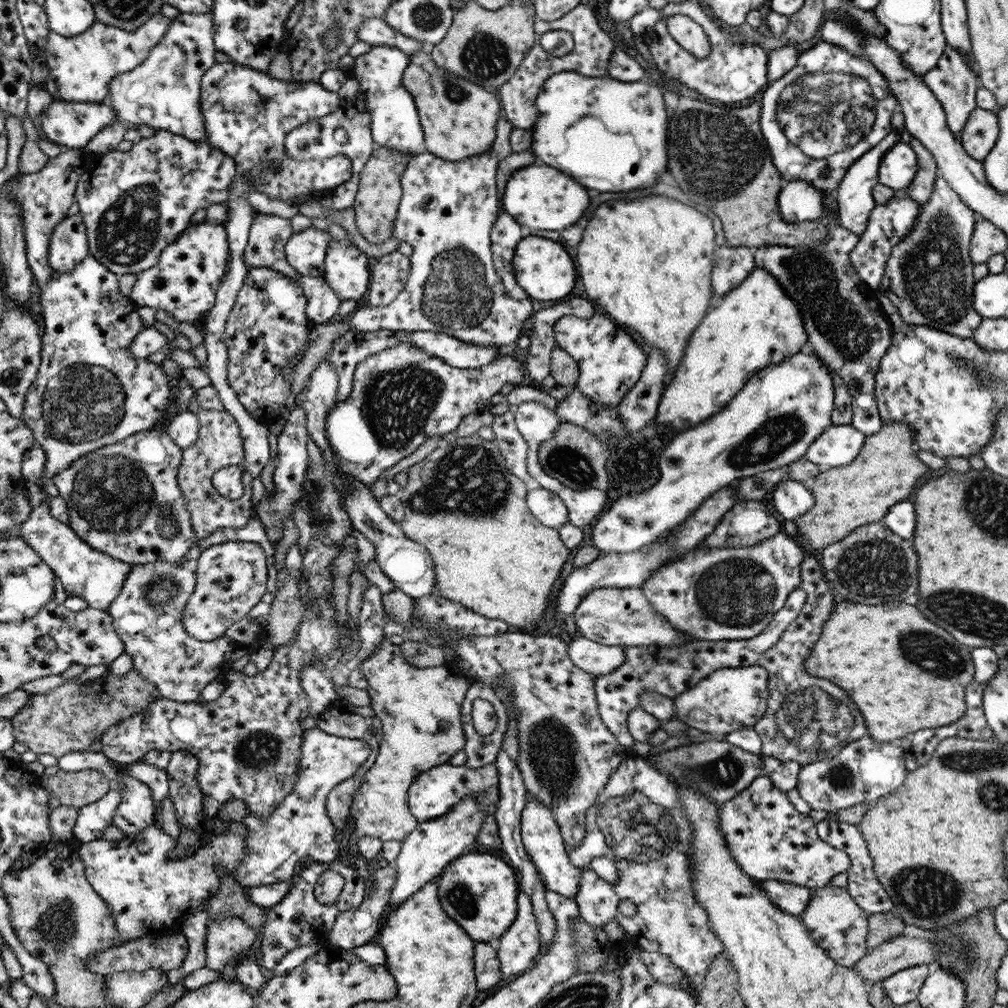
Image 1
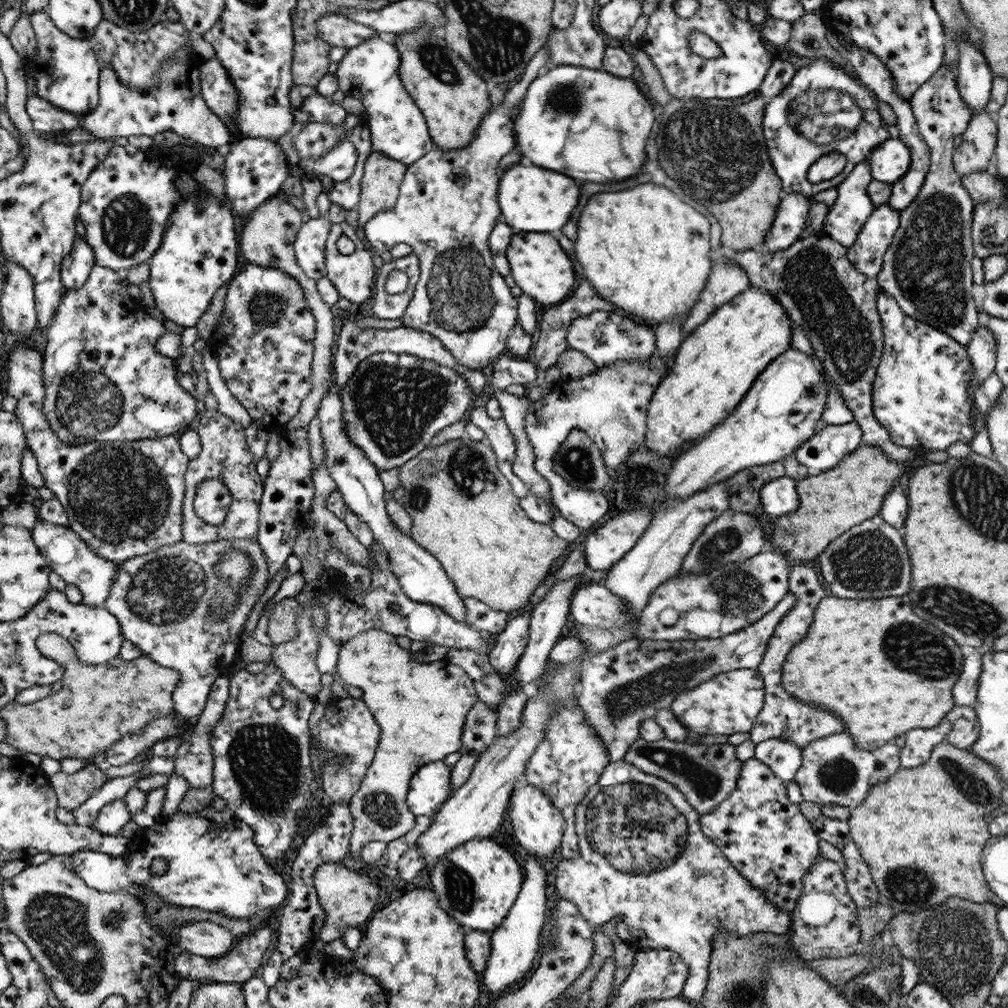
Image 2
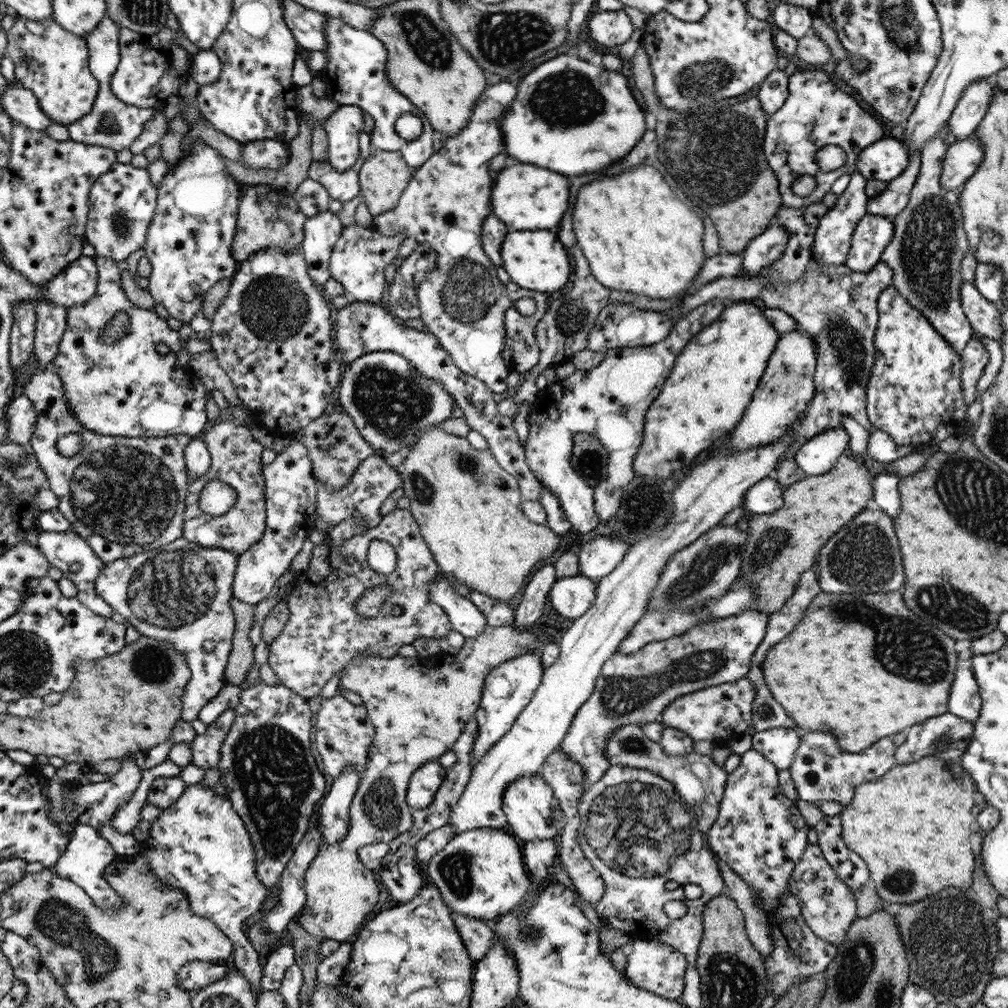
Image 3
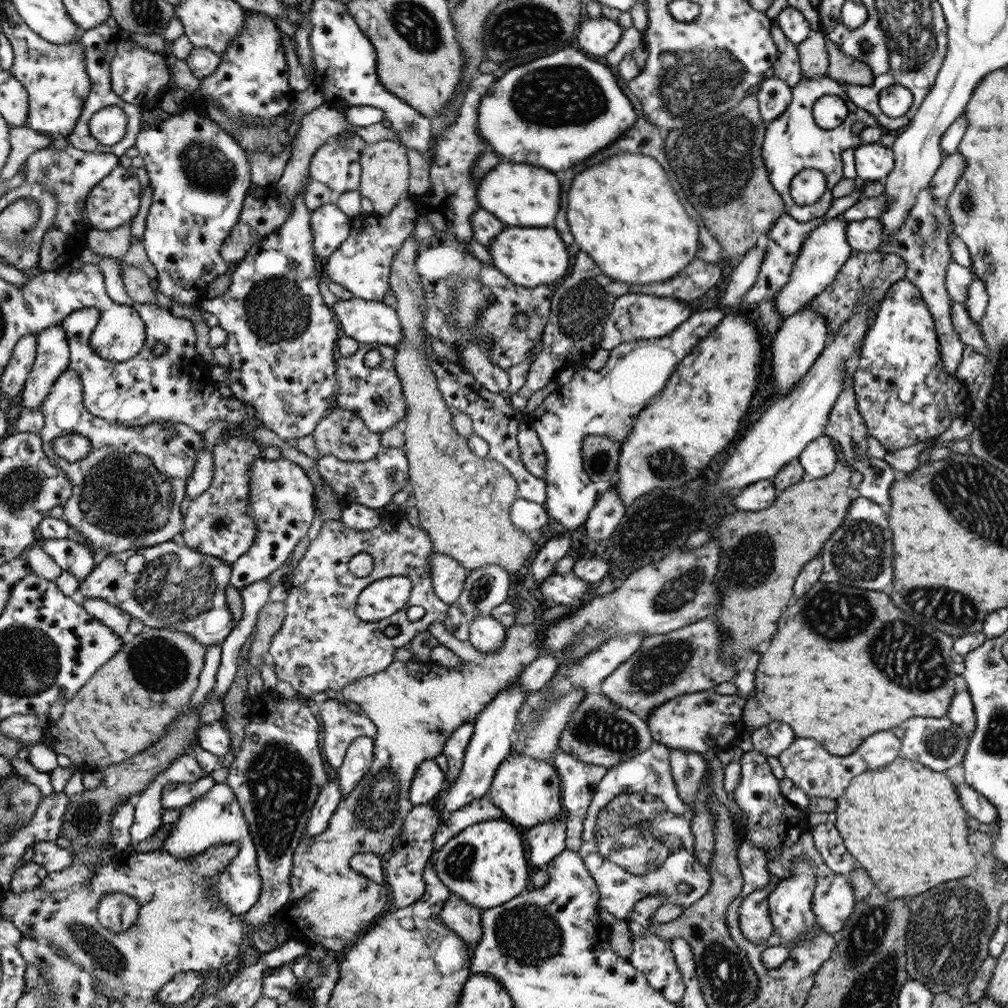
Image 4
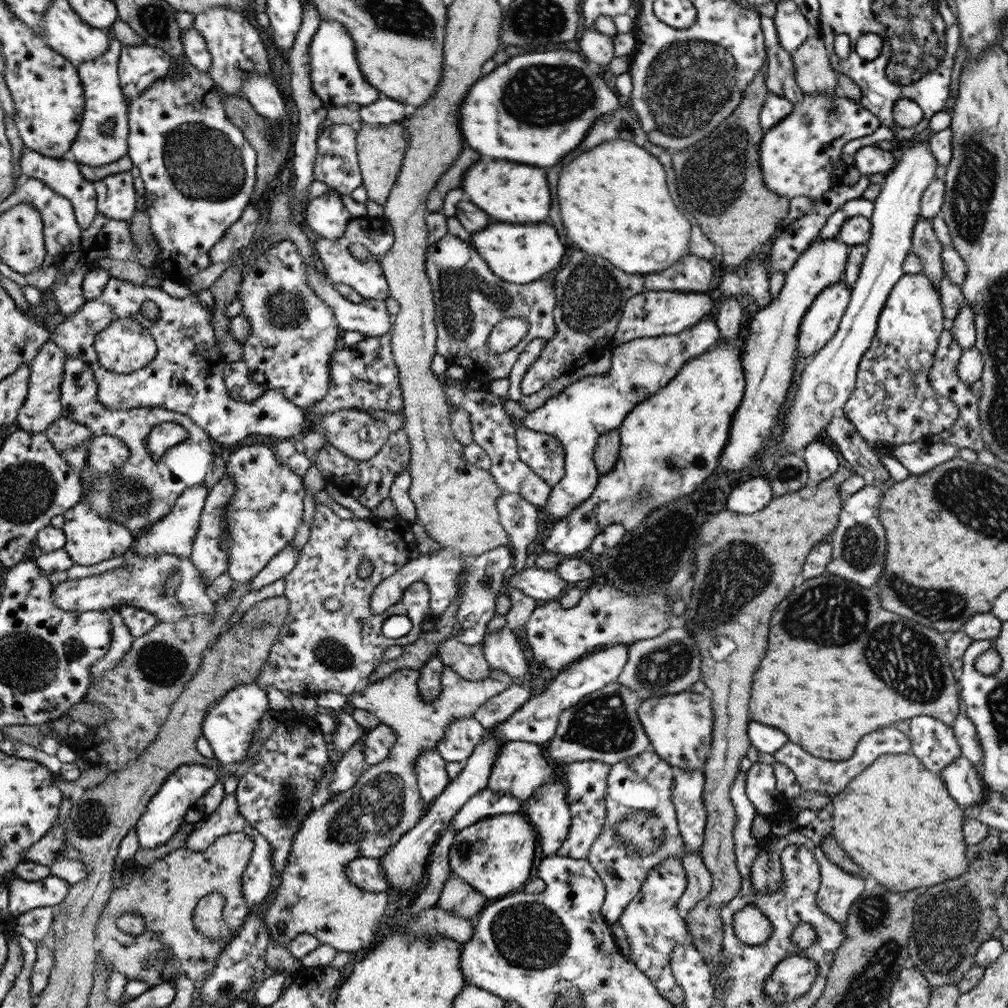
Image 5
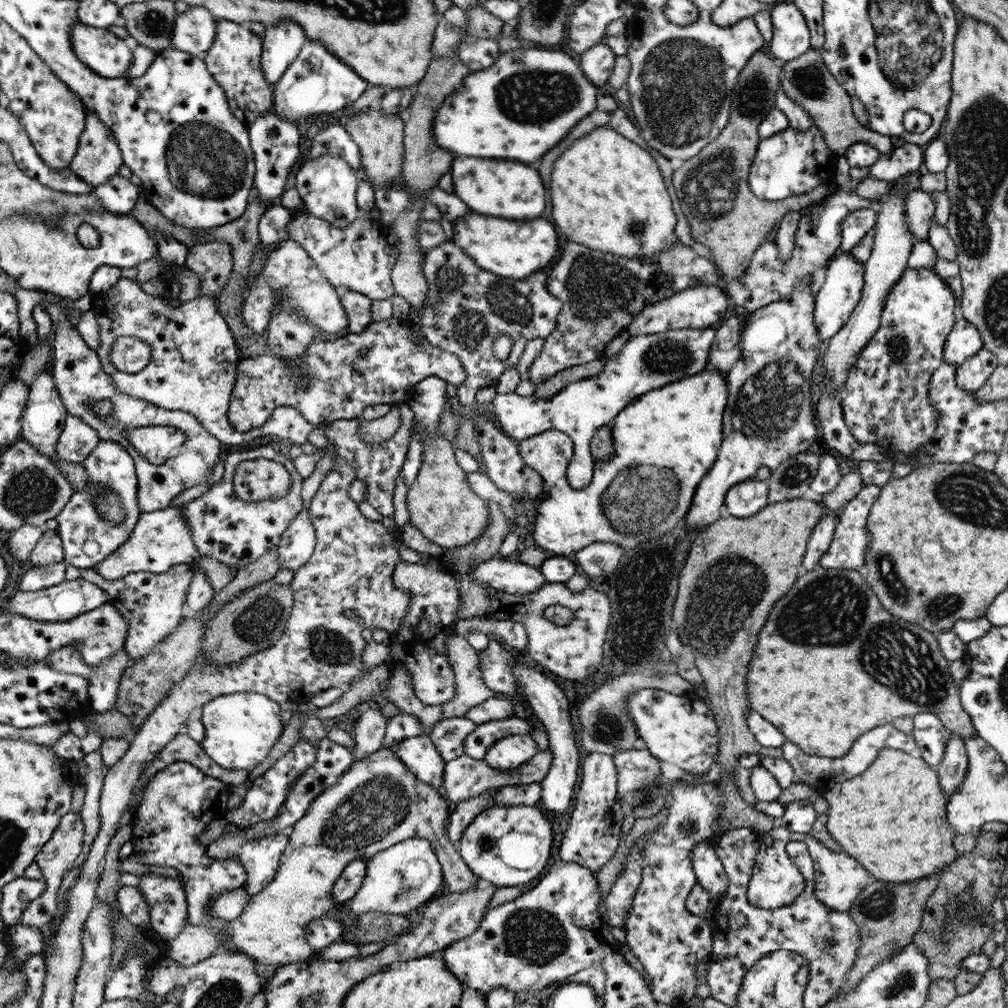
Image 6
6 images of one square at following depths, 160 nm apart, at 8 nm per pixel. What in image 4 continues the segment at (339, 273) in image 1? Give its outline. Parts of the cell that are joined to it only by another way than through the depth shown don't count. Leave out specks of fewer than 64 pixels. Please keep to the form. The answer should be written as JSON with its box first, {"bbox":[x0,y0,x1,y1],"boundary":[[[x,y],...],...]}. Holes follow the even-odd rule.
{"bbox":[323,197,419,302],"boundary":[[[409,197],[402,198],[386,217],[376,212],[372,215],[355,215],[350,219],[351,233],[347,241],[323,262],[326,279],[344,286],[355,298],[383,302],[388,292],[390,264],[394,262],[404,242],[415,234],[415,225],[419,216]]]}

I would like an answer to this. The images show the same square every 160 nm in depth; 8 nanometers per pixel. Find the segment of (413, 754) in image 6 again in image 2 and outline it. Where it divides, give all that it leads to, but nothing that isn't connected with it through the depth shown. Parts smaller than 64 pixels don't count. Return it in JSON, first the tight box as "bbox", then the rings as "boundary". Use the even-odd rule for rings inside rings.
{"bbox":[407,762,453,816],"boundary":[[[430,762],[412,776],[407,793],[409,811],[416,816],[436,813],[453,792],[451,766]]]}

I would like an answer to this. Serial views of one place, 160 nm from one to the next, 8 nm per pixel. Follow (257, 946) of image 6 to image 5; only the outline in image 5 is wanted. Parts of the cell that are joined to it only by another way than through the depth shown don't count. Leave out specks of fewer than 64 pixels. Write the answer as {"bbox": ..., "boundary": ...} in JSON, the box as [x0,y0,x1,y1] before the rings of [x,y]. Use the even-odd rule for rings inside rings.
{"bbox":[194,667,515,952],"boundary":[[[445,667],[442,673],[443,689],[435,700],[427,700],[423,698],[420,691],[419,678],[419,671],[400,668],[390,676],[372,684],[363,685],[349,695],[348,702],[351,702],[352,706],[372,713],[381,723],[388,724],[392,728],[396,743],[385,760],[364,769],[352,788],[331,796],[323,805],[316,805],[313,812],[304,820],[302,828],[294,838],[287,868],[280,875],[282,881],[275,888],[271,903],[267,909],[263,910],[267,933],[271,940],[278,944],[288,948],[299,934],[308,933],[315,936],[320,944],[330,945],[337,951],[361,952],[368,947],[374,938],[374,932],[377,932],[378,924],[381,924],[380,918],[386,910],[388,894],[374,893],[357,887],[348,877],[347,867],[352,861],[361,857],[378,860],[385,857],[395,848],[395,844],[403,834],[419,824],[428,811],[429,804],[422,800],[418,790],[416,758],[426,750],[434,750],[446,737],[452,722],[474,717],[479,711],[479,706],[486,704],[492,697],[503,693],[510,685],[515,684],[514,678],[504,670],[492,668],[484,680],[474,682],[471,679],[465,679],[463,675],[459,675],[450,667]],[[451,873],[438,904],[448,912],[452,911],[465,919],[475,921],[485,907],[486,901],[487,898],[471,884]],[[210,893],[198,902],[194,922],[202,935],[207,935],[207,938],[215,938],[215,940],[225,940],[225,942],[232,941],[240,929],[231,930],[224,920],[220,893]]]}

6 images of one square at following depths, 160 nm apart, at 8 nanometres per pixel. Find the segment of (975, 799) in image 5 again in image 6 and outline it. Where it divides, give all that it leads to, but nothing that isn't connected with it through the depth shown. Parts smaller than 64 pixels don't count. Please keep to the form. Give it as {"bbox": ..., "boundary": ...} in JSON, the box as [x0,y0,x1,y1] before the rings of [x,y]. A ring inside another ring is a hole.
{"bbox":[936,735,969,796],"boundary":[[[952,735],[946,744],[944,757],[936,766],[940,787],[947,796],[960,788],[968,774],[969,758],[962,738]]]}

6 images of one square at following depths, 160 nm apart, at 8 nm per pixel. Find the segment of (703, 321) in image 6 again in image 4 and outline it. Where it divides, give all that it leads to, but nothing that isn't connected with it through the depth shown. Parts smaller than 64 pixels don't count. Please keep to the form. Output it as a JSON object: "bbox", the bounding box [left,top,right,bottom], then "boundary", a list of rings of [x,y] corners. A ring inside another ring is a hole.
{"bbox":[600,294,693,350],"boundary":[[[626,294],[620,297],[608,314],[607,324],[604,325],[603,338],[600,348],[612,350],[624,341],[637,341],[642,339],[660,338],[676,330],[683,322],[686,322],[693,314],[693,306],[690,302],[678,302],[672,298],[660,298],[644,294]]]}

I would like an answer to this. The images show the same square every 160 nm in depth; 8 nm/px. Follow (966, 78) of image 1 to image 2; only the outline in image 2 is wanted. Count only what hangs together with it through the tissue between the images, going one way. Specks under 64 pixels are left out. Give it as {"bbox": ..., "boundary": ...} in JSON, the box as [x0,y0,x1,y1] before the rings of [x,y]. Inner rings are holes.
{"bbox":[877,64,980,344],"boundary":[[[943,64],[909,100],[915,116],[918,132],[929,146],[930,164],[915,201],[900,211],[899,227],[887,252],[884,254],[882,270],[877,276],[881,293],[892,296],[898,307],[908,316],[925,322],[956,339],[960,344],[970,342],[972,334],[980,324],[978,303],[973,295],[972,258],[974,258],[971,224],[975,202],[962,186],[961,176],[955,171],[953,154],[954,137],[963,134],[972,118],[971,108],[962,100],[955,85],[956,70]]]}

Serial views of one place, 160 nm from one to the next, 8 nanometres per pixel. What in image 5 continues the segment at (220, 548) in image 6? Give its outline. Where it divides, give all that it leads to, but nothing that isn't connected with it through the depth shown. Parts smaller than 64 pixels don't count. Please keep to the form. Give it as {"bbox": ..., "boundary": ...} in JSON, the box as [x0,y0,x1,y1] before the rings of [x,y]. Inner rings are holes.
{"bbox":[226,444,306,583],"boundary":[[[246,444],[229,457],[226,463],[231,482],[235,482],[235,496],[227,502],[231,548],[229,568],[226,570],[236,583],[252,580],[286,548],[302,524],[302,500],[306,496],[302,478],[296,476],[266,445]]]}

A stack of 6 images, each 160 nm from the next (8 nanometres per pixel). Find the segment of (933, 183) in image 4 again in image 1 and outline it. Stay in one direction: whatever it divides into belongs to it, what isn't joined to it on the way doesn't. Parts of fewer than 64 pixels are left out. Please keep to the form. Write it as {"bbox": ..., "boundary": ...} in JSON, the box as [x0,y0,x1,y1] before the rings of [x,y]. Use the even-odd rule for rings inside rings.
{"bbox":[963,107,999,162],"boundary":[[[976,107],[963,126],[963,149],[976,160],[983,162],[992,150],[999,135],[999,122],[995,110]]]}

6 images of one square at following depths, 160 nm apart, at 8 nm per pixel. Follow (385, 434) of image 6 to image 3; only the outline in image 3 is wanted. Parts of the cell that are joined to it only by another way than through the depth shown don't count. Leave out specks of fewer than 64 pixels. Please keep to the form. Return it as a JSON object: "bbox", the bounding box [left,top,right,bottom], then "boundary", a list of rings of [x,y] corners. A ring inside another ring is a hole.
{"bbox":[303,409,375,490],"boundary":[[[338,409],[331,415],[324,415],[312,421],[303,430],[303,445],[314,463],[314,475],[328,490],[338,490],[348,484],[358,465],[375,454],[374,447],[360,434],[354,421]]]}

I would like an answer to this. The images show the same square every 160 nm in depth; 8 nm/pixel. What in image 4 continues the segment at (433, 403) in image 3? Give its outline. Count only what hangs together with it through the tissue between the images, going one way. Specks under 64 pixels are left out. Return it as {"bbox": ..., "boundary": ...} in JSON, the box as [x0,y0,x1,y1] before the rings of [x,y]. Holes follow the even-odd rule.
{"bbox":[336,343,408,434],"boundary":[[[376,343],[360,344],[353,355],[341,356],[339,360],[339,392],[336,397],[336,406],[355,412],[371,431],[380,434],[388,428],[403,425],[408,417],[408,402],[404,394],[403,380],[400,379],[395,367],[395,358],[395,347]],[[371,348],[382,355],[382,361],[376,368],[367,368],[364,364],[364,356]]]}

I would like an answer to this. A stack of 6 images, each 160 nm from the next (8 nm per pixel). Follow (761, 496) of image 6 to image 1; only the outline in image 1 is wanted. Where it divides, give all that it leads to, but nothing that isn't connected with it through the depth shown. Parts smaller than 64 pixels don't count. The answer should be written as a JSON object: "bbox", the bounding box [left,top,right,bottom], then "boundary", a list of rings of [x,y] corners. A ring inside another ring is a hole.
{"bbox":[772,478,814,520],"boundary":[[[785,478],[772,490],[774,510],[784,519],[796,520],[814,506],[812,492],[797,480]]]}

